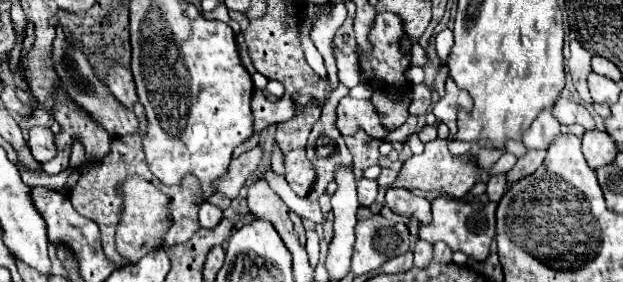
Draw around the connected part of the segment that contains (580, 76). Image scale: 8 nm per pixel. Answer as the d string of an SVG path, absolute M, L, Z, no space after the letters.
M578 41L570 43L570 59L568 59L570 75L572 75L572 81L574 81L574 87L580 95L580 99L586 105L594 103L588 93L588 87L586 87L586 75L590 73L590 59L592 59L592 55L586 49L582 49L582 45Z

